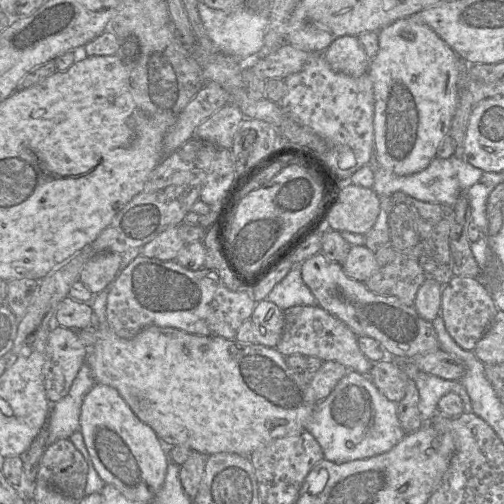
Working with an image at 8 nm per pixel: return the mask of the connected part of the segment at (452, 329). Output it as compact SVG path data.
M452 276L441 295L441 316L452 339L464 350L473 351L491 326L497 312L491 291L481 278Z

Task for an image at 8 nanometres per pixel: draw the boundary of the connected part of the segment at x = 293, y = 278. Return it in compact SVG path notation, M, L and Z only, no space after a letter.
M300 266L292 270L271 290L266 298L276 304L282 311L293 306L315 306L317 300L304 283Z

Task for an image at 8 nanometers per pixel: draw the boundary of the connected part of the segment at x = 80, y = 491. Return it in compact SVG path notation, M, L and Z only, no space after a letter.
M60 439L45 449L37 472L43 480L79 502L85 496L88 466L70 439Z

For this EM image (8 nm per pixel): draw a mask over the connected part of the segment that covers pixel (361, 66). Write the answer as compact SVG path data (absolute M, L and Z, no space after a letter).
M351 35L334 40L322 55L334 71L351 77L366 74L371 61L359 43L358 37Z

